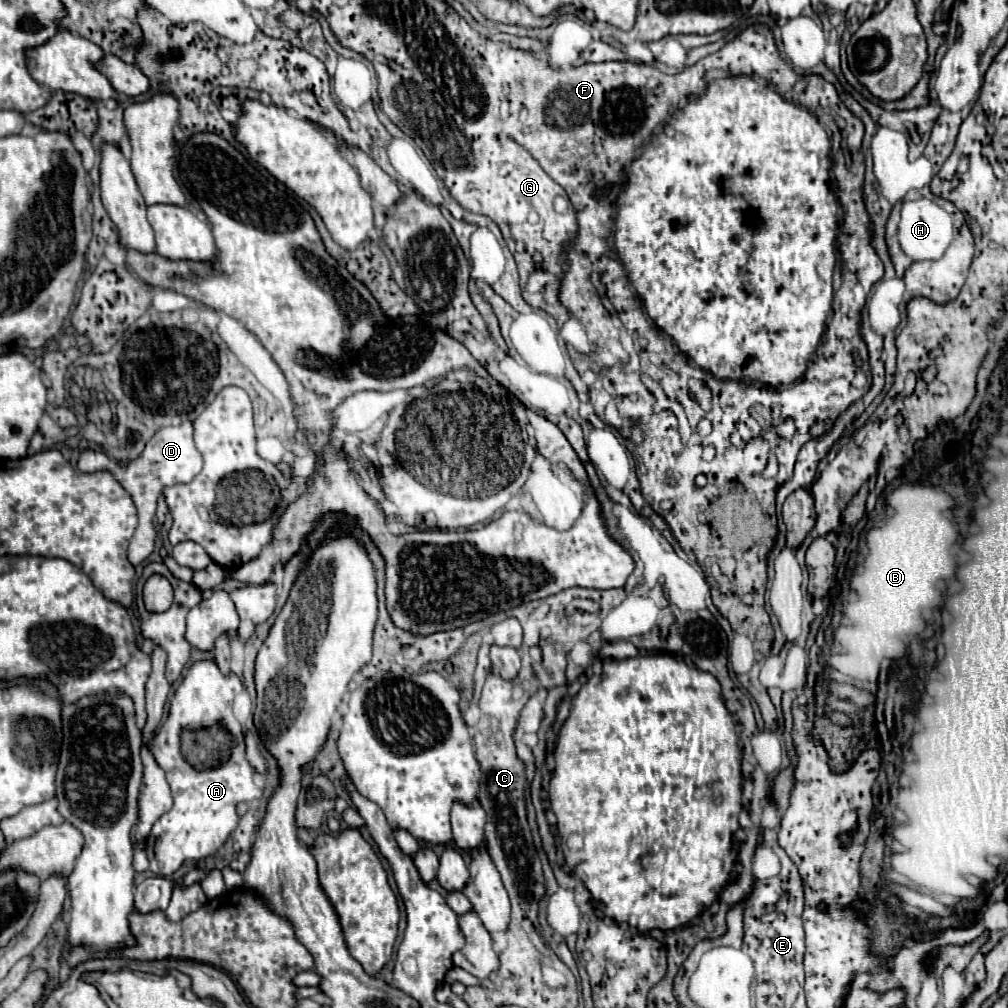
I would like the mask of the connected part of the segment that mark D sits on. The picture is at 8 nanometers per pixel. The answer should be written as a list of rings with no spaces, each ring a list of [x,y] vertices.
[[[183,421],[177,427],[165,427],[159,429],[157,435],[145,445],[143,453],[139,459],[131,463],[115,463],[115,459],[107,457],[103,451],[83,451],[77,463],[79,471],[83,473],[97,473],[97,471],[109,471],[121,485],[123,489],[131,495],[135,507],[137,507],[137,517],[139,525],[135,529],[135,535],[129,543],[129,561],[133,565],[143,563],[151,551],[153,551],[153,541],[155,541],[155,527],[153,527],[153,515],[157,509],[157,497],[161,495],[161,489],[167,485],[175,483],[189,483],[195,475],[199,475],[203,467],[203,459],[193,443],[193,423]]]

